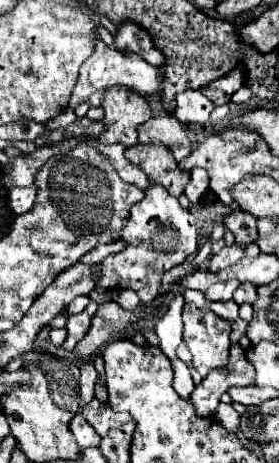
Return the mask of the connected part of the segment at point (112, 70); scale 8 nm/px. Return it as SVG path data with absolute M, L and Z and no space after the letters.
M95 37L95 49L91 53L91 57L81 65L81 75L79 75L79 81L69 97L69 109L75 109L77 105L85 103L95 91L99 89L109 89L113 85L123 85L123 87L129 87L129 89L135 89L137 93L141 95L157 95L159 89L163 87L163 79L161 79L163 71L161 67L153 67L149 63L145 63L141 57L133 55L133 53L127 53L123 55L119 49L109 49L99 37Z

